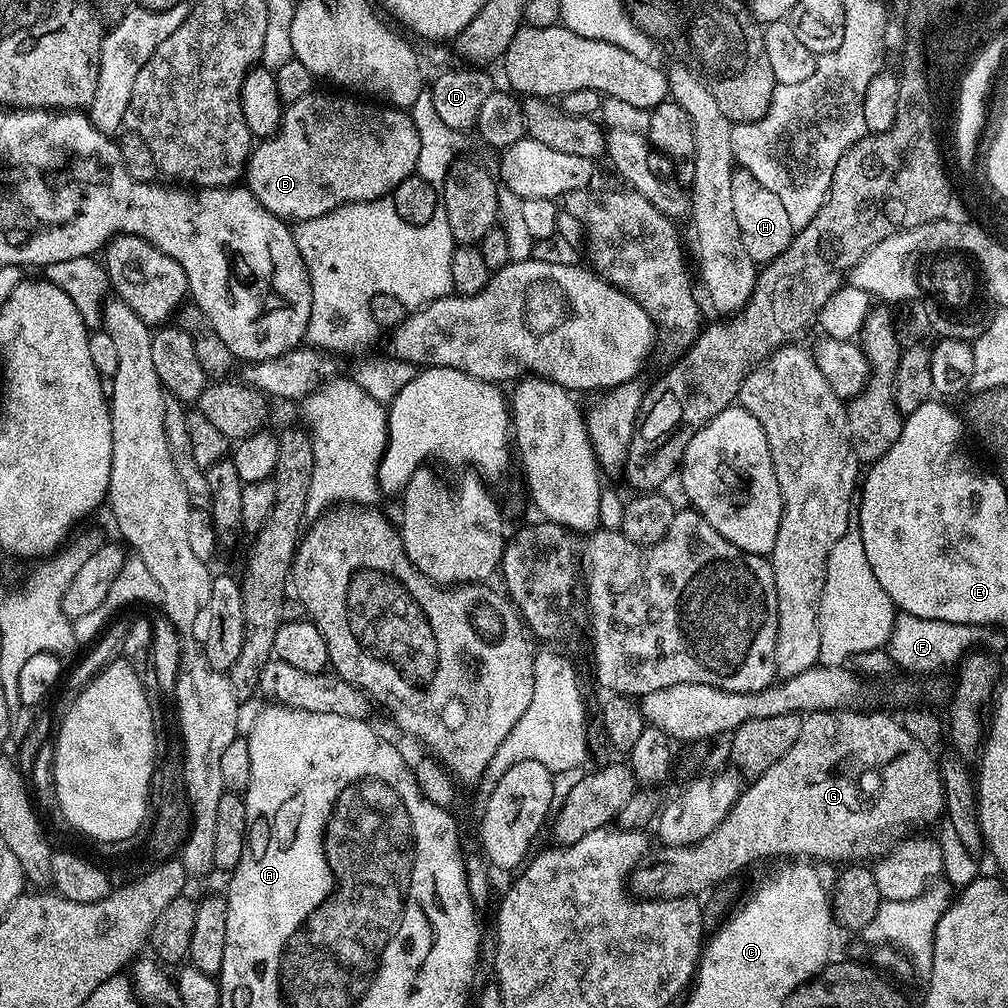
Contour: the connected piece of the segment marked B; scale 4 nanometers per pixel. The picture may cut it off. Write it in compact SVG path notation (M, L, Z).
M313 90L306 93L304 97L298 98L297 101L289 103L287 107L283 109L283 116L277 131L267 139L261 139L259 143L253 147L251 154L248 156L248 162L242 175L243 183L252 191L254 198L258 198L258 202L261 206L266 210L270 210L270 214L274 214L279 220L299 222L301 220L309 220L310 218L322 218L327 212L332 212L344 204L357 204L358 202L366 202L367 200L379 200L387 197L406 177L416 172L419 138L414 122L411 120L407 111L391 106L381 106L376 102L365 102L360 98L347 100L347 98L344 97L347 95L344 94L336 95L340 96L327 96L324 92Z

